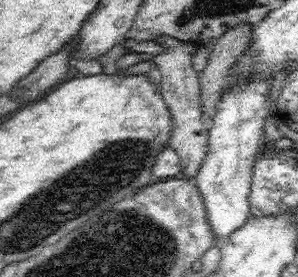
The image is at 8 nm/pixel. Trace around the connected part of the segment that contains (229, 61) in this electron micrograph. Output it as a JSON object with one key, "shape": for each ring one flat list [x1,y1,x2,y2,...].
{"shape":[[243,23,225,31,210,43,207,66,198,73,203,120,206,125,210,124,217,112,229,69,235,66,240,56,249,48,252,31,249,23]]}

